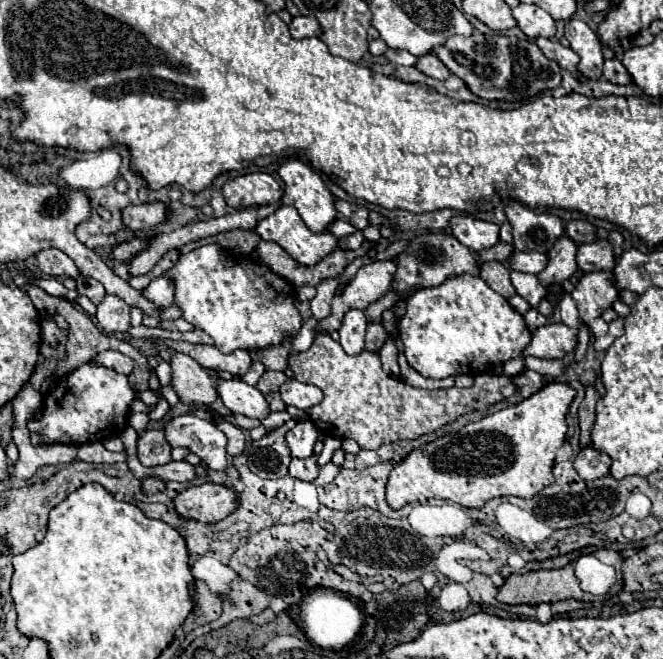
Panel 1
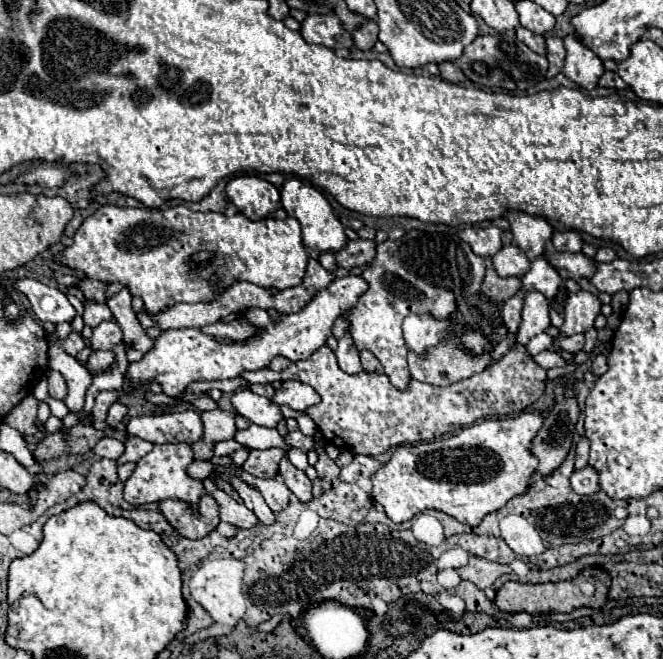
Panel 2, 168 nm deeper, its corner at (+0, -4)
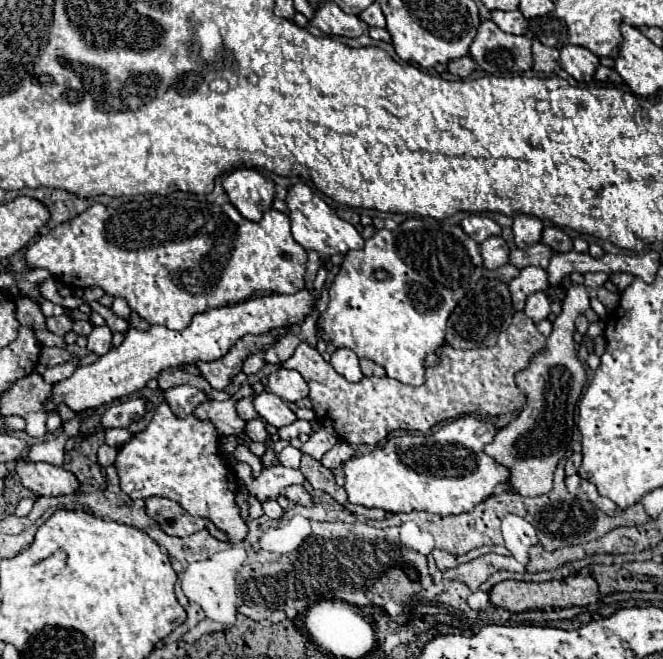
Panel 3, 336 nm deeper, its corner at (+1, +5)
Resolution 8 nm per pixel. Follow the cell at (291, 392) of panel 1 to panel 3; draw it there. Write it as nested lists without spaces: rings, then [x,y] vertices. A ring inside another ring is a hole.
[[[278,368],[268,376],[268,390],[288,402],[296,402],[308,396],[306,380],[296,370],[286,368]]]

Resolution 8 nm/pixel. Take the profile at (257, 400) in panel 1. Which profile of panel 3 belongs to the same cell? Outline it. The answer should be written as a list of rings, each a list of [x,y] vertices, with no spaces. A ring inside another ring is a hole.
[[[270,392],[254,394],[254,408],[262,420],[266,420],[268,424],[272,424],[276,428],[288,426],[296,420],[296,414],[286,406],[286,402]]]

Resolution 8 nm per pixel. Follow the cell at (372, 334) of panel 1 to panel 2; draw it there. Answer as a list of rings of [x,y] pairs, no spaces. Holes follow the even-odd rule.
[[[361,351],[361,365],[363,365],[363,371],[367,371],[367,373],[383,373],[381,363],[369,351]]]

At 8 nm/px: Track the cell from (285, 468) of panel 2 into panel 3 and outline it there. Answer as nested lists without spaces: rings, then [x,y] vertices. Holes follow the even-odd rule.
[[[292,484],[292,486],[288,486],[288,488],[284,490],[284,494],[286,494],[286,498],[290,498],[290,500],[296,502],[296,504],[302,504],[302,506],[310,506],[310,504],[312,504],[312,498],[310,498],[308,490],[306,490],[302,484]]]

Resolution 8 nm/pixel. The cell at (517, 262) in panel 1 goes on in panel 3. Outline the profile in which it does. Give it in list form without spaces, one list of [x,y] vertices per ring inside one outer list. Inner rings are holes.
[[[494,236],[494,238],[488,238],[486,242],[482,242],[480,254],[484,260],[484,268],[488,268],[488,270],[496,270],[510,262],[510,248],[502,236]]]

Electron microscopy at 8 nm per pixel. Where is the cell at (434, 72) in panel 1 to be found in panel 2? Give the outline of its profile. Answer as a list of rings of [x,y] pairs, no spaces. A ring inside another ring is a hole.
[[[441,63],[439,75],[441,75],[441,79],[445,79],[449,83],[465,83],[467,81],[467,77],[463,75],[463,71],[459,69],[457,63]]]

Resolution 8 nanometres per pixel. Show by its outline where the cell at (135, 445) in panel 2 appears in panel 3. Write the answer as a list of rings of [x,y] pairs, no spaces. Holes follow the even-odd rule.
[[[100,446],[98,450],[98,464],[102,466],[110,466],[118,456],[118,450],[116,448],[110,448],[110,446]]]

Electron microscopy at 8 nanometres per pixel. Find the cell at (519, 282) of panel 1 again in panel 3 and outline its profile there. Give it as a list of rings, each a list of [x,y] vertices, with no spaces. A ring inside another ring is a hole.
[[[534,292],[534,294],[530,294],[528,300],[526,300],[524,314],[526,314],[528,318],[532,318],[536,324],[538,324],[540,320],[548,318],[548,314],[550,314],[550,302],[548,302],[546,294],[544,294],[544,292]]]

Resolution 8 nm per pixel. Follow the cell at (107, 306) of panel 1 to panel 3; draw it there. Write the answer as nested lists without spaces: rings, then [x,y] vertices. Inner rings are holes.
[[[94,326],[94,330],[88,334],[88,350],[96,354],[106,354],[112,346],[112,330],[104,326]]]

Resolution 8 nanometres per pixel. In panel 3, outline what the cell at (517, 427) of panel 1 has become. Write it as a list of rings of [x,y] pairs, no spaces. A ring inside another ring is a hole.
[[[460,416],[452,420],[450,424],[444,424],[440,430],[436,430],[430,436],[424,434],[404,434],[404,436],[392,436],[384,448],[376,448],[370,454],[362,454],[346,462],[344,474],[346,474],[346,492],[348,500],[352,504],[364,504],[372,508],[382,508],[386,512],[394,514],[408,514],[412,510],[426,510],[436,514],[464,514],[474,510],[480,502],[484,502],[488,496],[492,496],[494,488],[500,484],[506,484],[510,478],[510,468],[494,462],[484,452],[484,446],[494,440],[498,434],[498,428],[488,422],[480,420],[476,416]]]

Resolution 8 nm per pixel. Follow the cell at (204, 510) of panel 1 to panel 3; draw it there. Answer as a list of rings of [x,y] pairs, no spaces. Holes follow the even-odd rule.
[[[160,496],[146,498],[146,512],[170,536],[190,536],[190,534],[206,528],[206,524],[208,524],[206,518],[194,518],[178,502],[160,498]]]

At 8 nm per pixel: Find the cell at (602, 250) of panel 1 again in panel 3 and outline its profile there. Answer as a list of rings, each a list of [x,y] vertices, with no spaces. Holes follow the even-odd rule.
[[[536,242],[534,246],[528,246],[526,250],[514,248],[510,252],[510,264],[514,264],[516,268],[524,268],[524,266],[540,266],[546,268],[550,264],[550,258],[558,254],[556,250],[550,250],[550,246]]]

